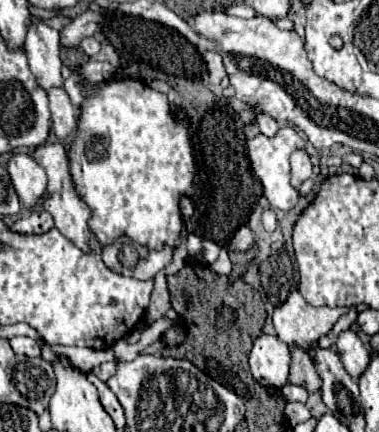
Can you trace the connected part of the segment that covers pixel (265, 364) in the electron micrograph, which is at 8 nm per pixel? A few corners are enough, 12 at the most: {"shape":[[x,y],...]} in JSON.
{"shape":[[275,335],[253,341],[249,367],[267,387],[285,387],[291,349]]}

